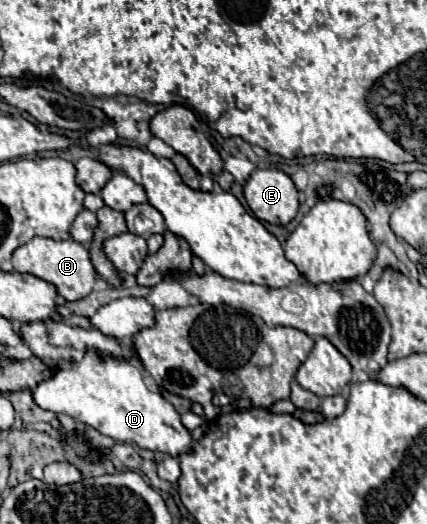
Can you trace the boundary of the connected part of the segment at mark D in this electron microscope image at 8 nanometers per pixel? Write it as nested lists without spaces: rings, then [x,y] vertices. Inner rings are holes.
[[[89,349],[79,363],[59,363],[53,379],[35,387],[33,399],[41,409],[65,413],[79,423],[95,427],[99,433],[121,443],[137,443],[141,449],[161,451],[171,457],[193,451],[193,437],[181,423],[175,407],[159,393],[149,391],[137,365],[109,357],[101,361],[97,351]]]

